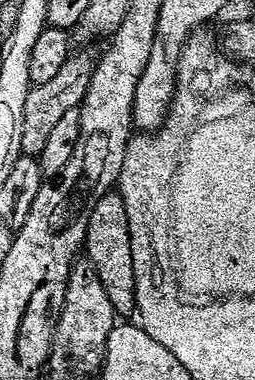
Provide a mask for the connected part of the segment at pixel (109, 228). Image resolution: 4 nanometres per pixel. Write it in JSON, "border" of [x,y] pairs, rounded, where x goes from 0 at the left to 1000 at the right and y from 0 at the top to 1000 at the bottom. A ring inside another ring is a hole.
{"border":[[[471,508],[404,511],[384,537],[369,537],[353,555],[353,579],[337,579],[322,658],[337,684],[384,721],[400,758],[416,758],[416,779],[431,784],[431,800],[455,813],[459,829],[514,829],[533,811],[525,674],[510,674],[510,600],[494,589],[494,537],[478,537]]]}

